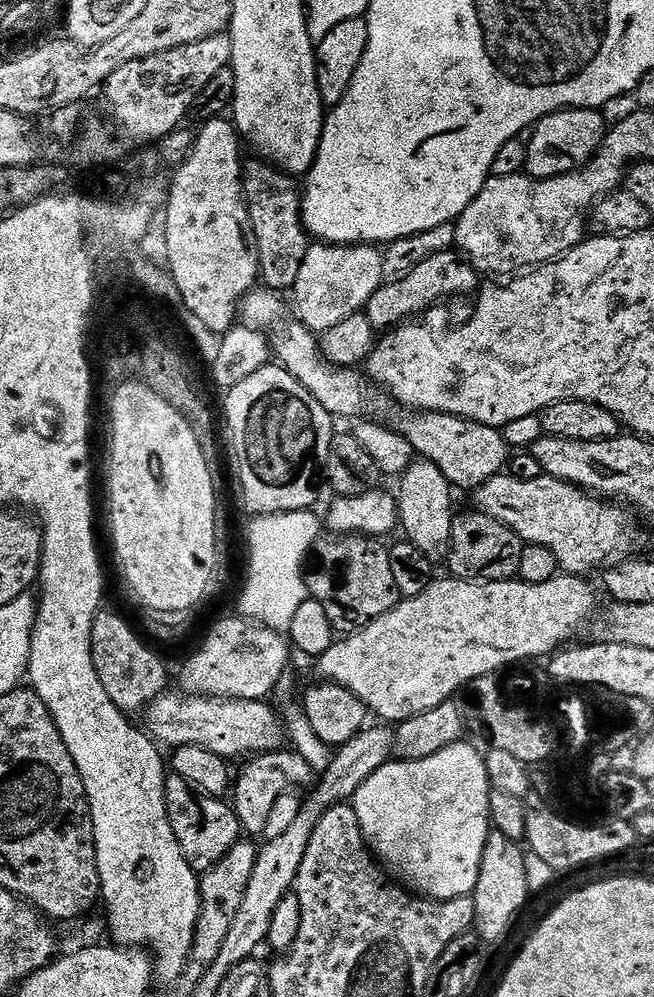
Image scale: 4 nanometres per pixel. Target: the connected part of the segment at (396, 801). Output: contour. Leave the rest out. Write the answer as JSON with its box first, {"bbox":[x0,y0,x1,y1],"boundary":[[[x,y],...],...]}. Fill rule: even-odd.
{"bbox":[350,743,490,900],"boundary":[[[464,743],[446,746],[438,750],[438,754],[430,754],[430,758],[387,762],[362,782],[350,800],[360,824],[360,835],[370,845],[375,859],[383,867],[385,864],[405,889],[430,900],[471,896],[478,880],[484,846],[490,836],[490,785],[485,757]]]}

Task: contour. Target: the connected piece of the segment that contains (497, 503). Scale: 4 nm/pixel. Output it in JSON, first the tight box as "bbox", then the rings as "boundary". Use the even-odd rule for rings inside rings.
{"bbox":[475,474,632,578],"boundary":[[[539,474],[533,480],[515,480],[508,475],[490,478],[475,489],[475,507],[503,524],[513,537],[521,536],[525,545],[544,548],[561,573],[584,578],[589,575],[587,572],[603,569],[631,553],[632,524],[623,507],[583,496],[579,487],[547,474]]]}

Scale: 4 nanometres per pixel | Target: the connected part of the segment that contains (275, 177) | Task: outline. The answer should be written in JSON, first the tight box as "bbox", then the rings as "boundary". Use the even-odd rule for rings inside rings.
{"bbox":[242,163,310,292],"boundary":[[[259,163],[247,168],[244,188],[242,187],[251,221],[252,236],[259,252],[259,277],[269,291],[286,292],[297,280],[298,271],[310,247],[310,238],[300,217],[302,194],[297,181],[291,175],[267,163]]]}

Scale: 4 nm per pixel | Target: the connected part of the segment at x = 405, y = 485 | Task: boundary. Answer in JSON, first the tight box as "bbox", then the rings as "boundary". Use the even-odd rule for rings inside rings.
{"bbox":[394,458,454,556],"boundary":[[[423,458],[409,463],[406,471],[399,477],[398,482],[398,488],[396,492],[394,491],[394,499],[396,502],[397,521],[400,530],[404,532],[403,537],[415,546],[422,556],[436,554],[439,551],[441,553],[448,545],[454,519],[454,511],[452,512],[452,495],[454,494],[451,484],[433,463]]]}

